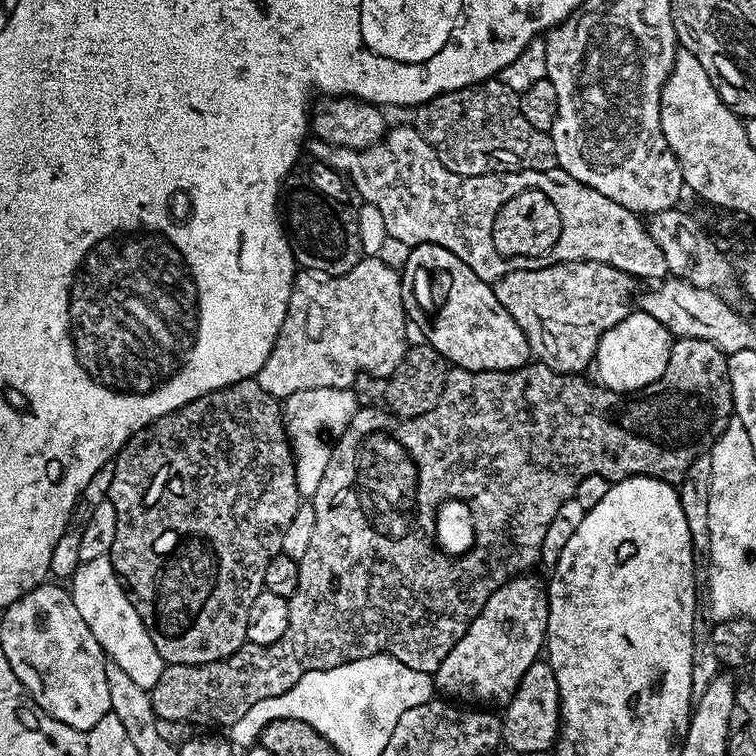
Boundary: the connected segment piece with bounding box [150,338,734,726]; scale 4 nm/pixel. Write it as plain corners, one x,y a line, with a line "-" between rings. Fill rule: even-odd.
676,338
672,341
670,358
662,378
658,378
650,386
638,392
625,394
604,387
599,382
587,380
584,374
556,372
539,362
529,362
523,368
515,368
509,372
468,372
464,368
453,367
448,374
448,381
442,390
442,398
438,398
438,406
421,416
401,418
383,407
357,407
350,418
346,430
332,445
330,462
326,462
326,474
322,474
322,482
318,482
318,490
310,498
314,506
314,535
310,537
310,550
302,554
300,561
300,577
298,590
288,601
290,618
286,626
286,634
278,638
270,646
258,646
245,643
234,654
209,664
170,664
162,670
162,678
151,688
152,705
157,720
182,722
199,726
199,724
224,724
230,726
254,706
262,698
274,698
278,694
286,694
302,674
310,670
326,670
334,666
342,666
346,662
354,662
358,658
371,656
393,656
398,662
406,662
410,670
422,670
434,674
438,666
442,666
442,658
454,650
454,646
468,632
470,622
486,606
490,594
498,590
516,576
527,573
535,564
541,563
540,551
546,538
546,530
550,522
554,522
554,514
558,514
558,506
573,499
578,482
590,474
598,474
610,482
624,480
627,476
653,476
673,486
684,481
686,470
699,456
705,455
733,419
732,387
728,377
728,356
714,342
706,342
706,338
-
445,500
462,500
472,512
472,522
476,529
476,537
469,552
459,558
445,556
440,551
435,539
436,510

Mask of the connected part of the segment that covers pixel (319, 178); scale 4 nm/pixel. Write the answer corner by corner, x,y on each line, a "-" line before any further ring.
307,163
293,168
280,185
278,208
282,213
282,223
301,269
326,276
341,276
354,270
364,256
358,238
361,201
349,181
330,165

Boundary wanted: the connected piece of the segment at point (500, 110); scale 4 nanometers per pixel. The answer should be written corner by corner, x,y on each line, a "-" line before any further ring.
498,78
484,80
481,84
471,84
462,90
447,92
427,100
415,109
414,127
437,152
442,166
454,174
482,175
496,169
528,169
532,172
551,173
557,167
554,142
549,133
534,130
520,109
517,92
504,85

